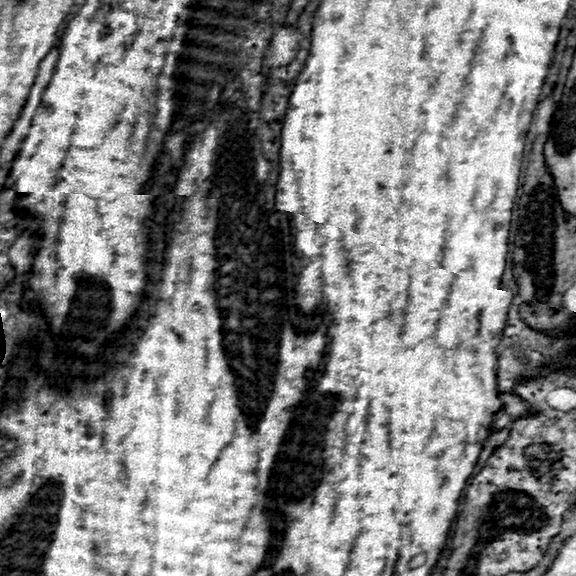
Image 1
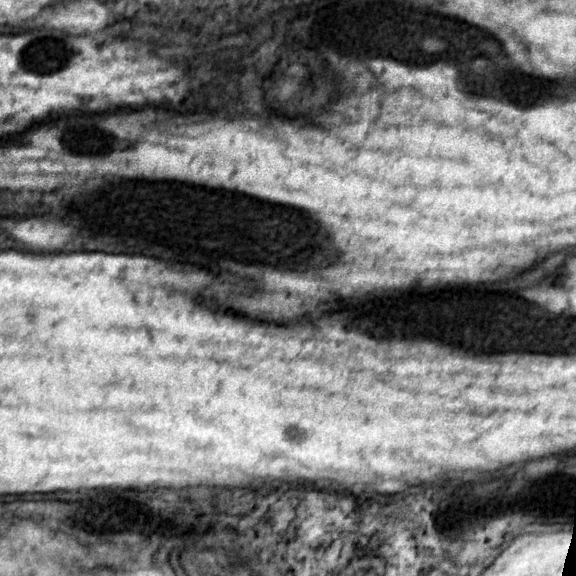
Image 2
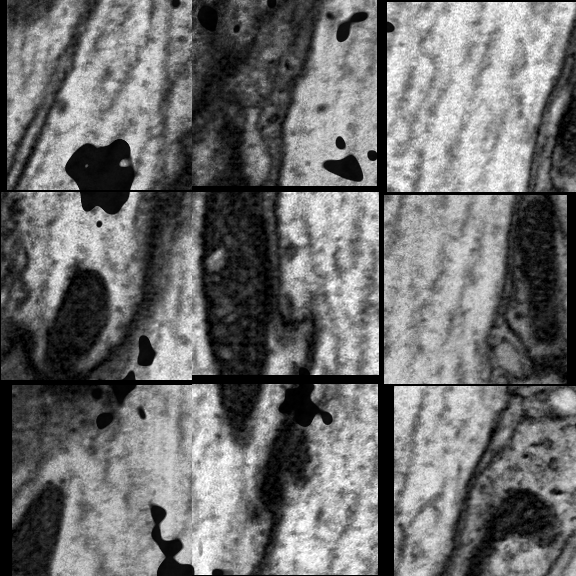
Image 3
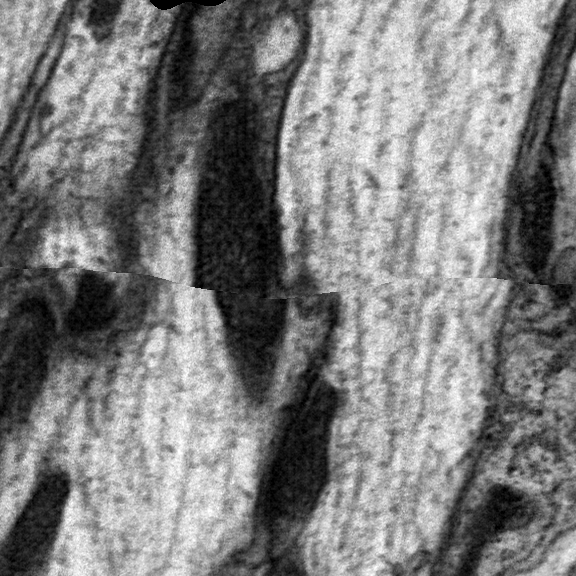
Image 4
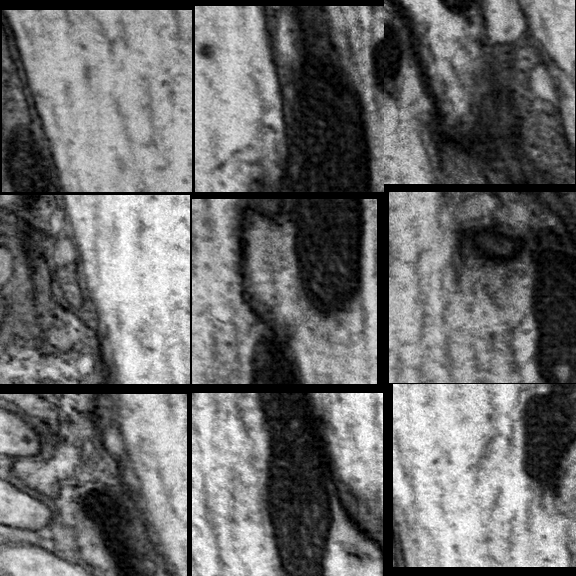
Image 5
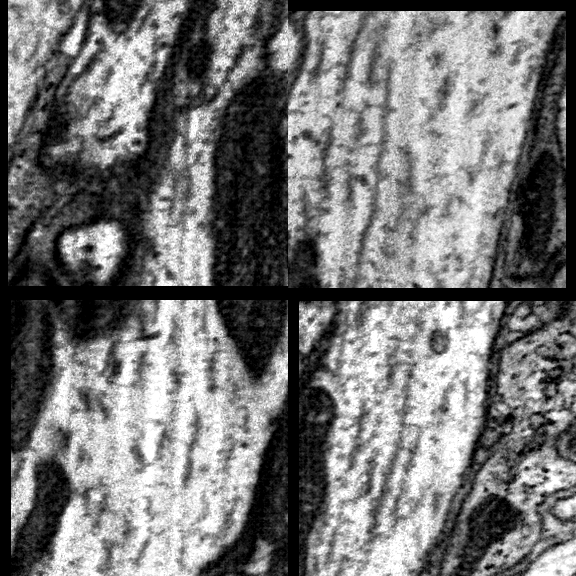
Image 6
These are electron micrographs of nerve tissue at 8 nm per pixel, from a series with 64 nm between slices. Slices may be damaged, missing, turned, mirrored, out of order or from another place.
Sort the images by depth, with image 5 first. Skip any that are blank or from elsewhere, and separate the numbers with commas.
5, 2, 6, 4, 1, 3

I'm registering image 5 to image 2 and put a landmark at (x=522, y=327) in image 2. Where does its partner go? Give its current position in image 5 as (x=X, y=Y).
(x=301, y=534)

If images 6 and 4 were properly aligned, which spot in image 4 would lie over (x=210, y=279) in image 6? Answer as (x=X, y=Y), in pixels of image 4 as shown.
(x=193, y=280)

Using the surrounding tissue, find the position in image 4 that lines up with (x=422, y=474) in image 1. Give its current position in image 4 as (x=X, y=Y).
(x=425, y=474)

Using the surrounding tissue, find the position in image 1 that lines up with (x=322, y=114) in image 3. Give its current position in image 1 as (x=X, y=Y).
(x=323, y=120)

